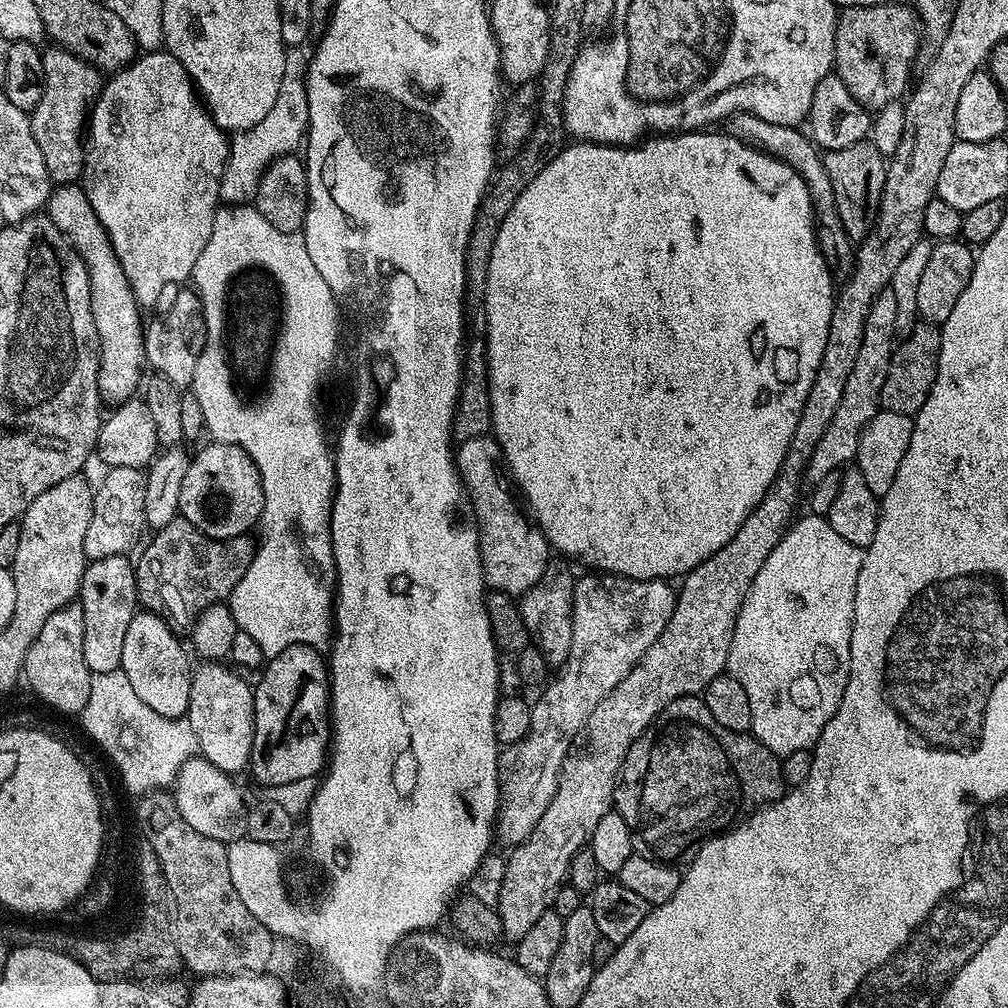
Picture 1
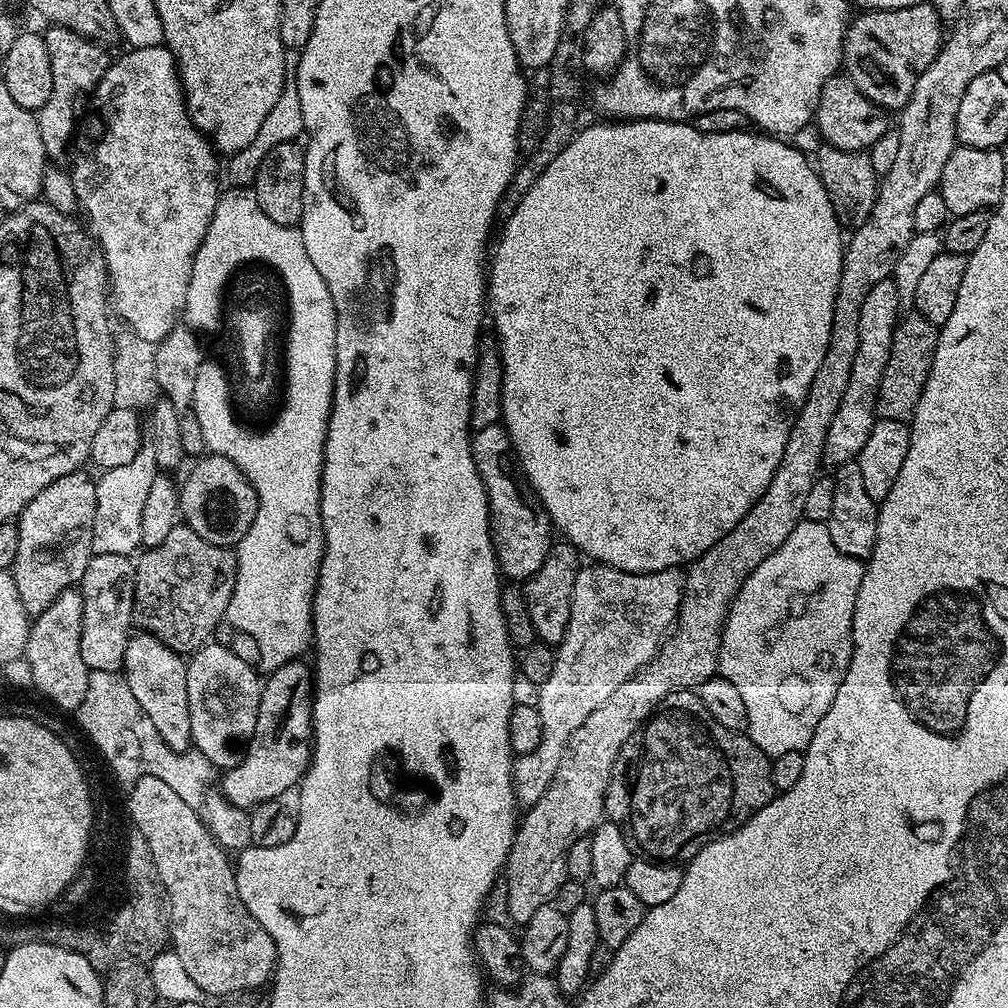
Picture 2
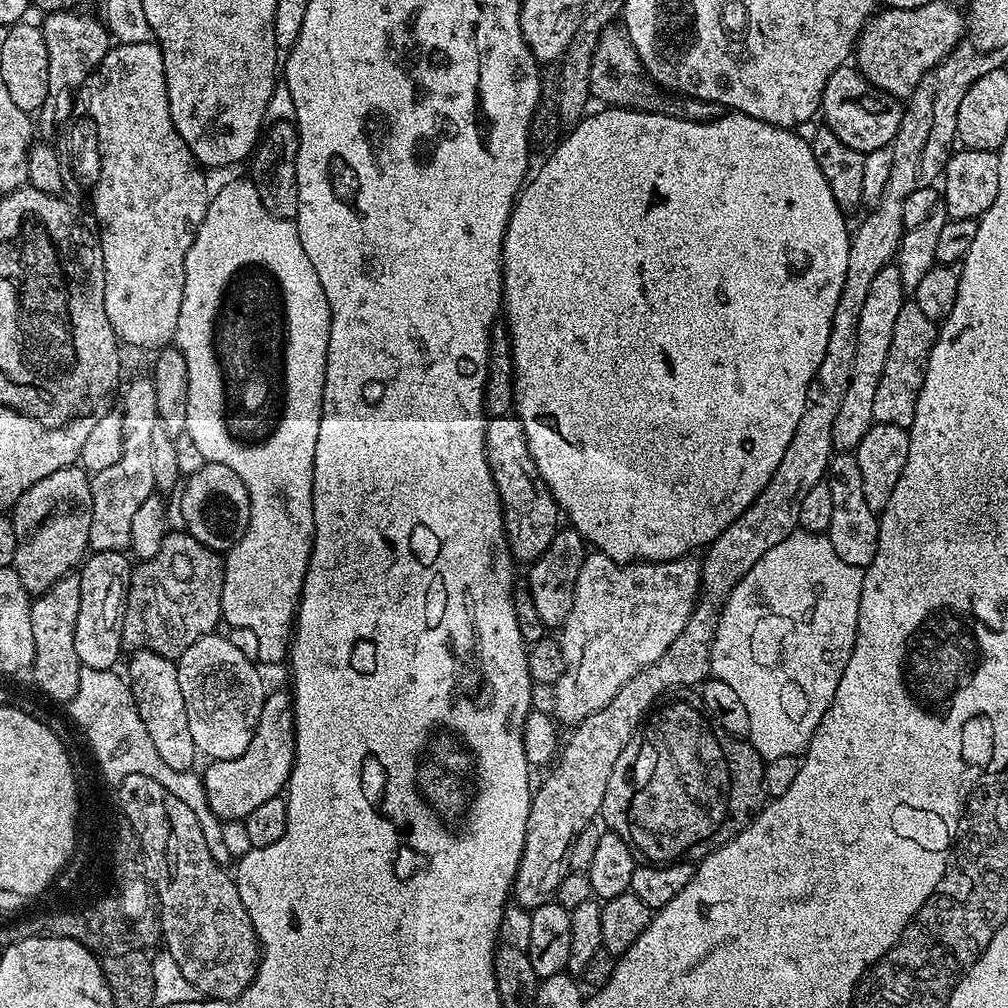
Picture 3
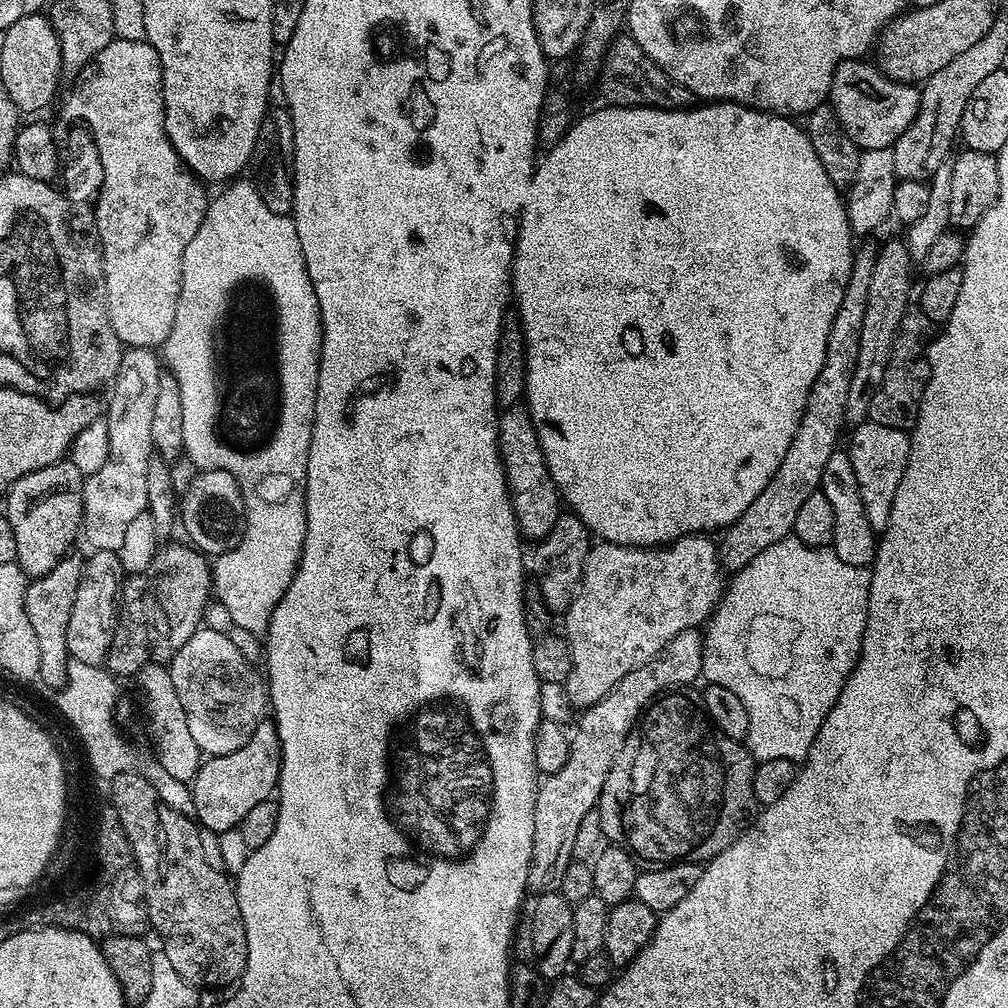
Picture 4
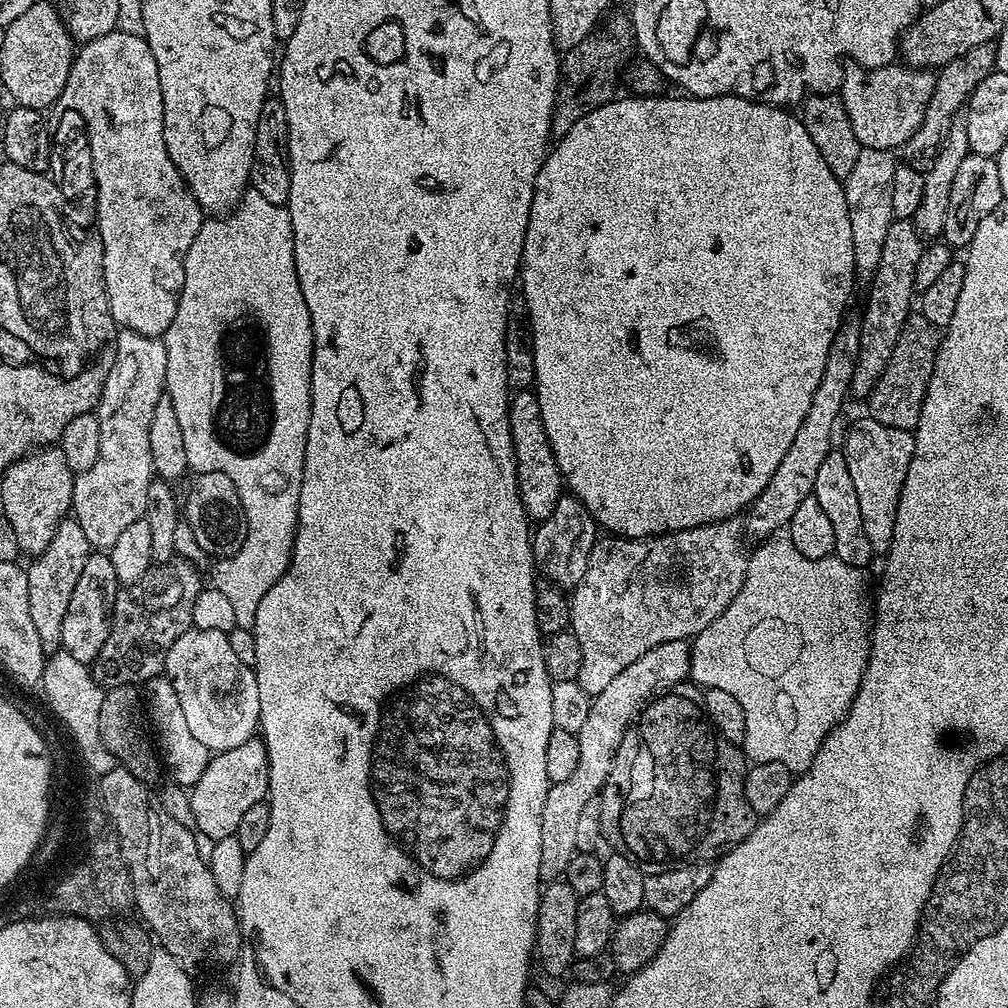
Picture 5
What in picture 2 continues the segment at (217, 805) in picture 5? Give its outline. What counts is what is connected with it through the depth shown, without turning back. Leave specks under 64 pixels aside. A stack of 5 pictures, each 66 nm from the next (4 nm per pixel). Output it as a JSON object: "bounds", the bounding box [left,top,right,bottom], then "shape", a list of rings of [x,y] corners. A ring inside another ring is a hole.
{"bounds":[218,658,314,810],"shape":[[[297,658],[278,666],[278,670],[267,673],[260,690],[260,705],[256,725],[248,738],[246,751],[240,761],[223,773],[218,791],[225,800],[236,808],[251,810],[267,800],[287,797],[287,792],[297,787],[308,763],[312,760],[312,690],[314,672],[304,665],[303,659]]]}

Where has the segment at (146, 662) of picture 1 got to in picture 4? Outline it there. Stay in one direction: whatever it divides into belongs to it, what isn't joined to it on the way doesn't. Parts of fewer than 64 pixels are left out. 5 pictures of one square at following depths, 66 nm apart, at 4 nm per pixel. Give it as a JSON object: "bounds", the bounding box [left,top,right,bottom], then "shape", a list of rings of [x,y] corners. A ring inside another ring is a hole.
{"bounds":[138,664,202,782],"shape":[[[148,664],[138,674],[140,688],[144,691],[144,712],[148,715],[148,732],[156,747],[155,759],[170,778],[191,782],[202,763],[198,742],[190,738],[190,725],[186,722],[186,710],[182,710],[182,698],[174,690],[174,678],[170,678],[164,664]]]}

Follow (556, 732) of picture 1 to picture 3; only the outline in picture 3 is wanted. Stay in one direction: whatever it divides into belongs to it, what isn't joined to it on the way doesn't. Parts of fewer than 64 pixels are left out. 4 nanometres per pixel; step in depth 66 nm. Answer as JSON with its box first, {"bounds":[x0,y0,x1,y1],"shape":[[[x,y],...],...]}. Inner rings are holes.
{"bounds":[554,550,700,725],"shape":[[[592,550],[585,555],[582,570],[578,570],[578,582],[570,606],[570,614],[562,625],[558,639],[562,654],[566,658],[566,670],[554,685],[556,689],[555,719],[561,725],[581,724],[590,714],[602,710],[634,674],[646,666],[658,662],[662,654],[682,634],[690,614],[695,610],[700,591],[699,559],[691,555],[679,556],[676,560],[645,560],[630,564],[620,564],[607,554]]]}

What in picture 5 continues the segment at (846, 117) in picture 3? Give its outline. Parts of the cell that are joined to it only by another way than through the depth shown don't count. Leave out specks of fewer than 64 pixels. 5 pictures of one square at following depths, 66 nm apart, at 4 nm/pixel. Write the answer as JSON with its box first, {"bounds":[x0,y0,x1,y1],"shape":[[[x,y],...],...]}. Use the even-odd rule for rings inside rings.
{"bounds":[838,62,936,152],"shape":[[[900,62],[881,68],[862,68],[849,63],[844,69],[838,95],[850,118],[850,126],[854,126],[854,138],[858,138],[861,149],[873,152],[903,149],[914,130],[922,126],[935,85],[936,76],[931,71],[909,68]]]}

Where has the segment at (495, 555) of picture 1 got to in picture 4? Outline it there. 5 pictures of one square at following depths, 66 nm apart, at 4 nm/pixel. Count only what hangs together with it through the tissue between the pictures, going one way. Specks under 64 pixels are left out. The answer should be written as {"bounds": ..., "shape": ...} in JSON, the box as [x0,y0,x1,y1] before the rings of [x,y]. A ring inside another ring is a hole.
{"bounds":[500,403,562,542],"shape":[[[523,403],[500,412],[500,457],[504,463],[508,493],[512,499],[512,509],[521,537],[525,541],[539,542],[546,534],[550,534],[554,522],[558,522],[562,514],[562,497],[556,483],[550,478],[550,470],[540,449],[532,415]]]}

